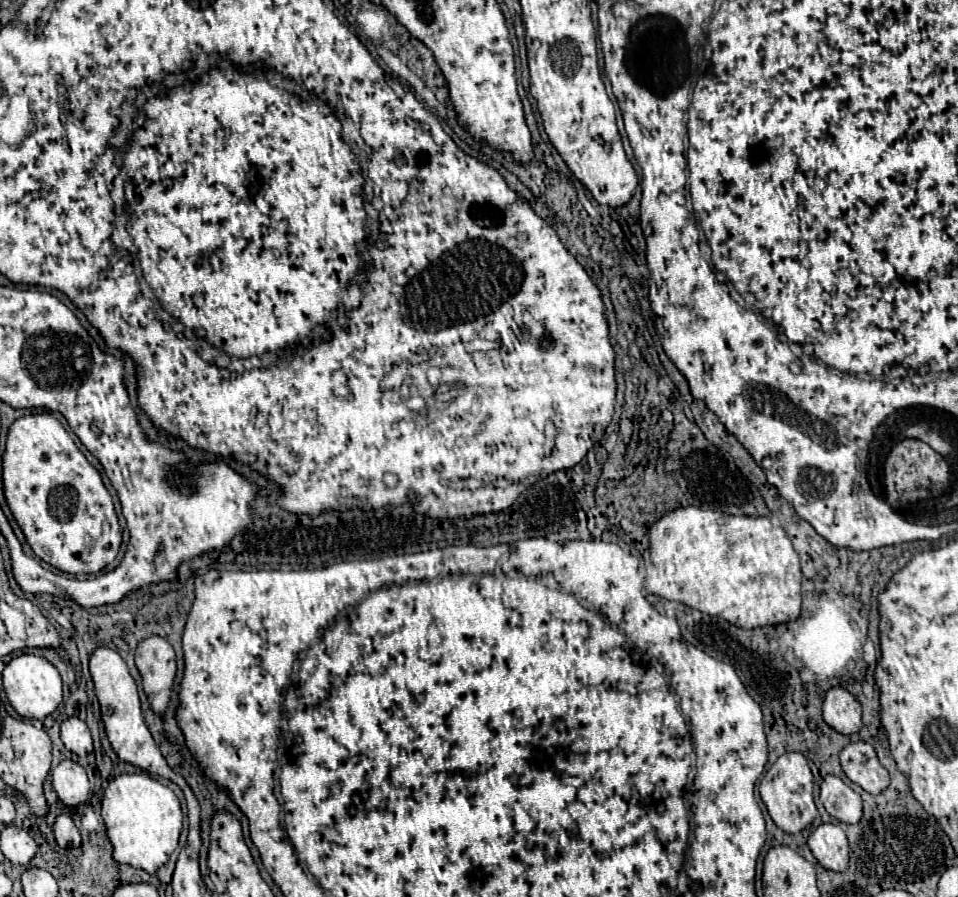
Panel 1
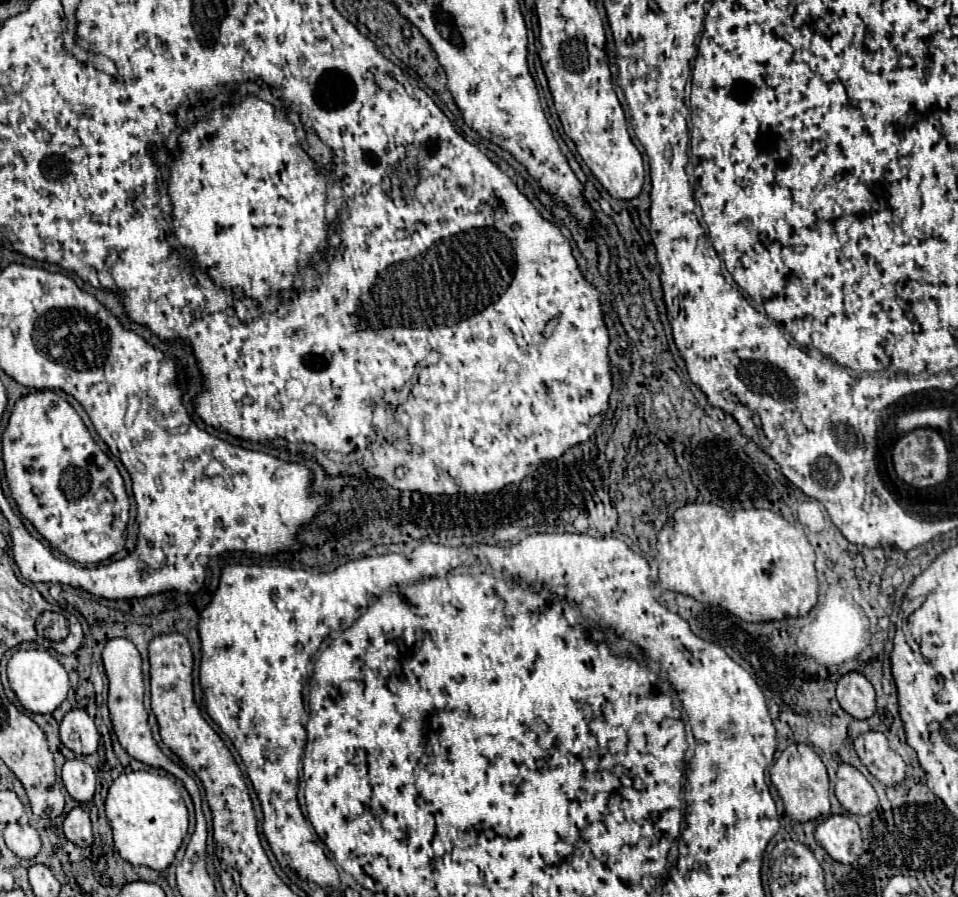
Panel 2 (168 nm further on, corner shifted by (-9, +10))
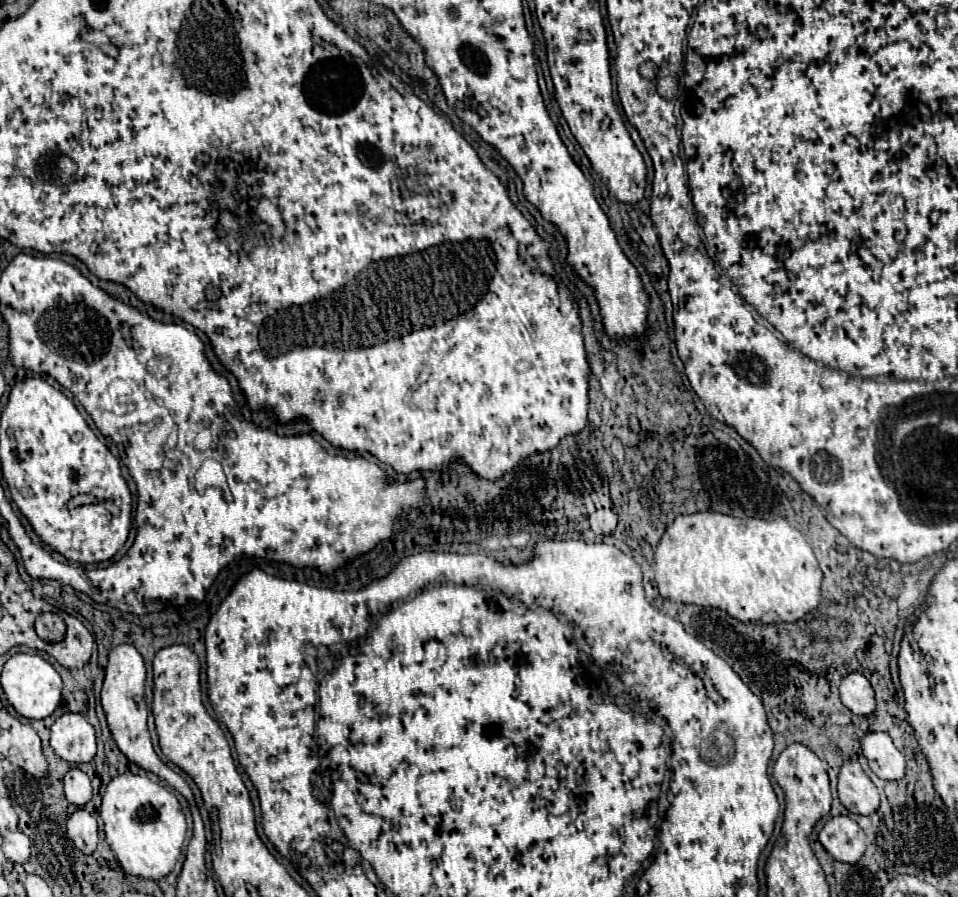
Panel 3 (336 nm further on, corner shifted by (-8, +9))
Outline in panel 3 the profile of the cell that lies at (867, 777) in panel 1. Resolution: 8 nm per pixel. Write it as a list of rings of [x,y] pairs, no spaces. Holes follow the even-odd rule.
[[[867,732],[861,740],[871,770],[883,780],[901,780],[905,776],[905,756],[895,748],[885,732]]]

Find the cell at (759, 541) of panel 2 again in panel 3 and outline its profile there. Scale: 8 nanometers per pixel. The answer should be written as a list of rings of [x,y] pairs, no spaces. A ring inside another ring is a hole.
[[[697,512],[677,516],[665,530],[655,550],[655,580],[659,584],[659,594],[667,600],[719,608],[745,624],[779,624],[797,622],[817,608],[821,600],[823,572],[807,538],[783,518],[767,522],[761,518],[733,518],[717,512]]]

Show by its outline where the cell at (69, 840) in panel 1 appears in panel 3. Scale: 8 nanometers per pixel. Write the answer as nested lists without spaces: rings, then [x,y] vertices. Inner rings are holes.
[[[81,808],[69,816],[67,834],[83,854],[91,854],[97,848],[97,820]]]

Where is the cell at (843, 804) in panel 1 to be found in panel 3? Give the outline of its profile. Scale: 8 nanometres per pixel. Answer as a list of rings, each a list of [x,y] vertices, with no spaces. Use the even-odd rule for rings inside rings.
[[[857,760],[843,764],[839,772],[839,800],[853,814],[873,814],[879,808],[879,792]]]

